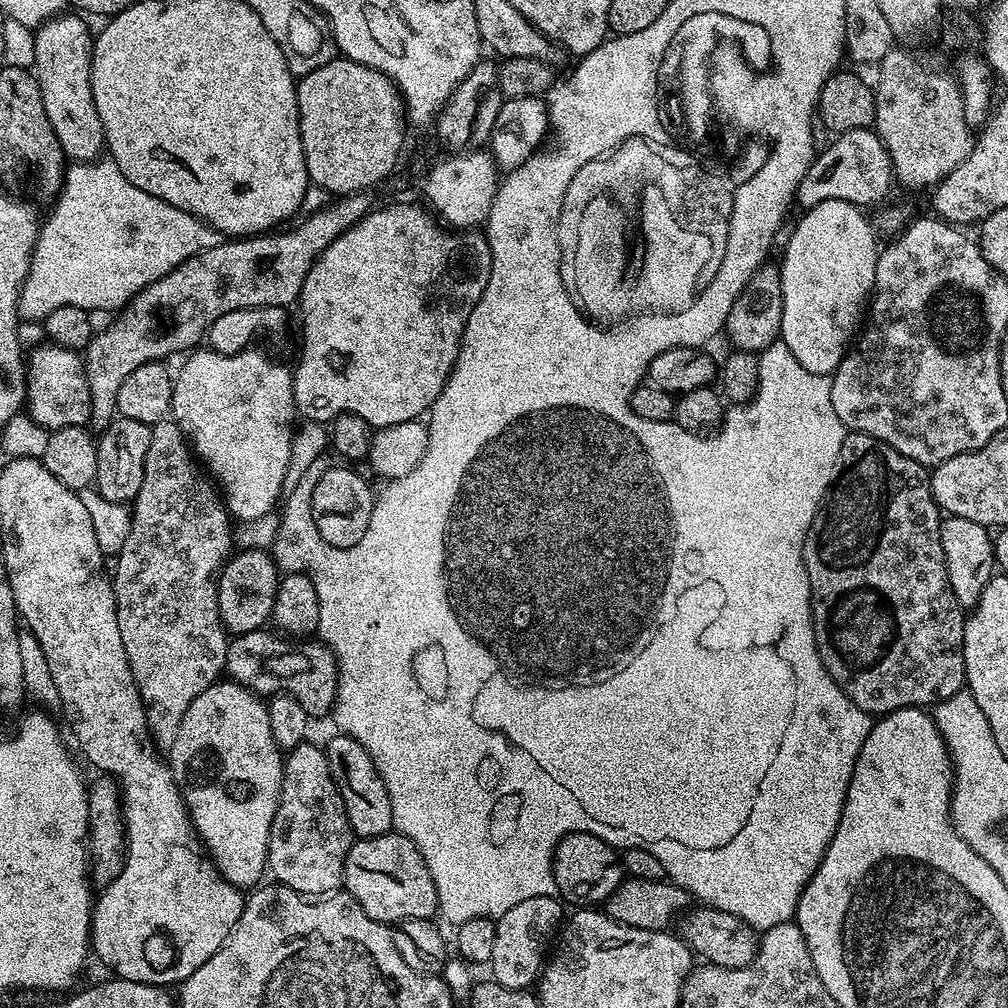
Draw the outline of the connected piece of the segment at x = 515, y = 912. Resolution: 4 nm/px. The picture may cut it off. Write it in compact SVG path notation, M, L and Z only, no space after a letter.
M536 895L518 902L500 916L496 923L494 953L488 963L492 968L491 977L508 989L529 989L539 979L550 945L563 921L562 910L563 905L556 896Z

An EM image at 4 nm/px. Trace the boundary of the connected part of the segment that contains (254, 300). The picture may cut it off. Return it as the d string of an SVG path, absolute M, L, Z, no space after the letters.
M355 192L349 196L333 199L320 211L313 211L305 215L305 220L297 228L289 232L285 230L273 230L259 236L246 236L243 238L228 238L218 246L190 258L179 264L170 274L158 278L158 282L150 282L141 292L136 293L127 304L124 305L120 316L109 328L104 328L95 333L87 348L83 349L82 359L86 370L86 382L90 382L90 406L92 407L91 427L103 430L117 415L118 390L126 377L138 366L163 361L163 356L172 356L175 352L187 353L195 349L199 340L203 341L208 331L222 314L232 310L241 310L242 307L291 307L299 301L302 282L306 282L306 274L312 263L354 222L361 220L364 215L372 211L374 201L368 192Z

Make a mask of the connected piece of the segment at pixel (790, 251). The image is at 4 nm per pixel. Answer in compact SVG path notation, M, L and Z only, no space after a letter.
M841 200L818 202L818 206L803 213L804 217L788 236L784 257L778 260L783 300L779 337L806 370L819 376L831 375L840 365L859 331L869 298L876 287L878 243L876 232L864 217L864 212L863 207Z

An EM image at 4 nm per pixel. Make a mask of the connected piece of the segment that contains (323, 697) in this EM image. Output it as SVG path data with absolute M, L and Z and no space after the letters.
M259 628L241 636L232 636L228 642L225 673L235 683L261 698L284 693L294 697L310 718L327 717L332 705L336 703L340 677L340 668L336 665L336 655L332 653L332 649L316 638L295 640L287 635L268 631Z

